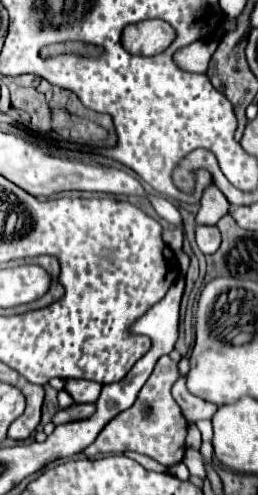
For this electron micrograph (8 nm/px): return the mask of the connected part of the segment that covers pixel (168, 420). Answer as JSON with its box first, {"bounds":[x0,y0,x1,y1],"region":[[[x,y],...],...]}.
{"bounds":[85,355,187,467],"region":[[[165,355],[157,361],[151,377],[143,385],[135,405],[123,413],[119,413],[115,419],[111,419],[99,437],[85,449],[87,457],[95,457],[99,453],[125,453],[125,451],[137,451],[141,455],[147,455],[155,461],[159,461],[165,467],[171,467],[179,463],[185,455],[185,435],[187,435],[187,423],[181,415],[181,409],[171,399],[171,387],[177,381],[177,363]]]}

